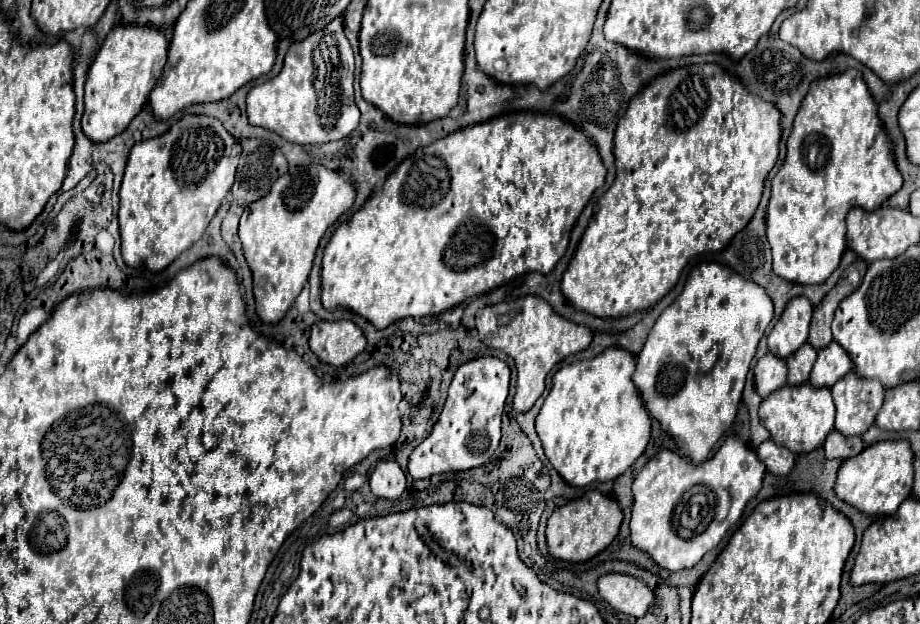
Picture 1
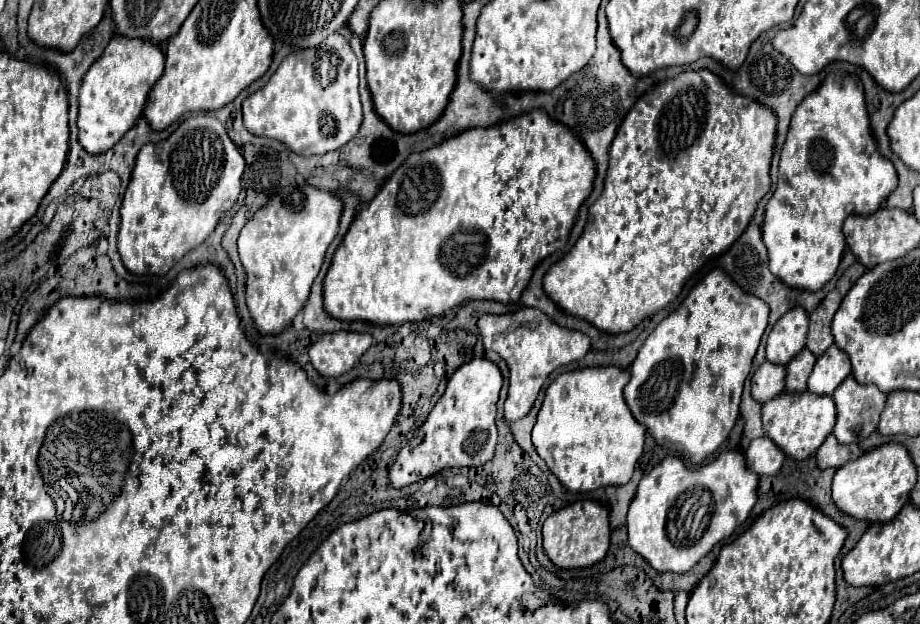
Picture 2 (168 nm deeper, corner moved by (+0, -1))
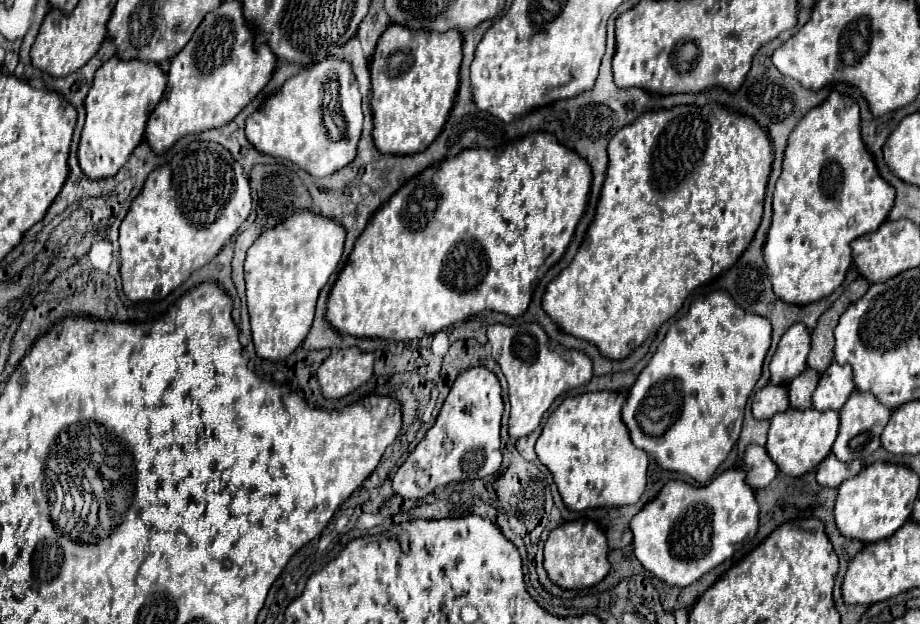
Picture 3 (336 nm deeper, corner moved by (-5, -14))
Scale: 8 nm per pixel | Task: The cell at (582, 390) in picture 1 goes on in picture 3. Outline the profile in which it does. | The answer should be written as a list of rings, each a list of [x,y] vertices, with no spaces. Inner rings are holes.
[[[588,392],[566,398],[546,420],[536,442],[538,460],[550,470],[568,510],[636,504],[646,488],[648,454],[636,448],[624,428],[620,410],[624,394]]]

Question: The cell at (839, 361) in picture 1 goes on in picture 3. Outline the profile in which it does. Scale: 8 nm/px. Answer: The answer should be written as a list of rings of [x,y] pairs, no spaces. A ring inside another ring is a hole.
[[[836,360],[826,368],[826,372],[820,376],[818,388],[812,396],[812,404],[816,410],[840,410],[848,396],[854,392],[852,382],[852,368],[848,364],[840,366]]]

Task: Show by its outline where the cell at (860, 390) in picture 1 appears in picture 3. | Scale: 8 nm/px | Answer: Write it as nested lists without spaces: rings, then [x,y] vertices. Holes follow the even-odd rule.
[[[852,392],[844,408],[840,410],[840,428],[836,442],[832,446],[832,454],[842,462],[868,458],[874,450],[880,448],[880,434],[888,424],[888,420],[890,420],[890,410],[884,404],[880,404],[872,394]]]

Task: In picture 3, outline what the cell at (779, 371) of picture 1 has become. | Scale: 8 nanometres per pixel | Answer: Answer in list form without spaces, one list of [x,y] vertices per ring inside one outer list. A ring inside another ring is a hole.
[[[764,386],[752,398],[752,416],[756,420],[770,420],[774,414],[788,408],[788,390],[784,386]]]

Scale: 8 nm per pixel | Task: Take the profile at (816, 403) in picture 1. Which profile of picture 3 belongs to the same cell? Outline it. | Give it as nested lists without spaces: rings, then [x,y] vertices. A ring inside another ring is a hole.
[[[788,408],[786,412],[776,414],[770,420],[766,450],[782,474],[786,474],[790,478],[798,478],[798,476],[814,470],[830,454],[836,432],[838,432],[838,412],[832,412],[832,410],[818,412],[814,408],[810,408],[810,410]]]

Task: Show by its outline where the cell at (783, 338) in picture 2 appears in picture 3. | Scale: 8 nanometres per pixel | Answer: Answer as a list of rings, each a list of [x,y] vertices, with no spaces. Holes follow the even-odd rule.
[[[794,324],[782,336],[770,362],[770,384],[788,386],[806,368],[810,352],[810,334],[804,324]]]

